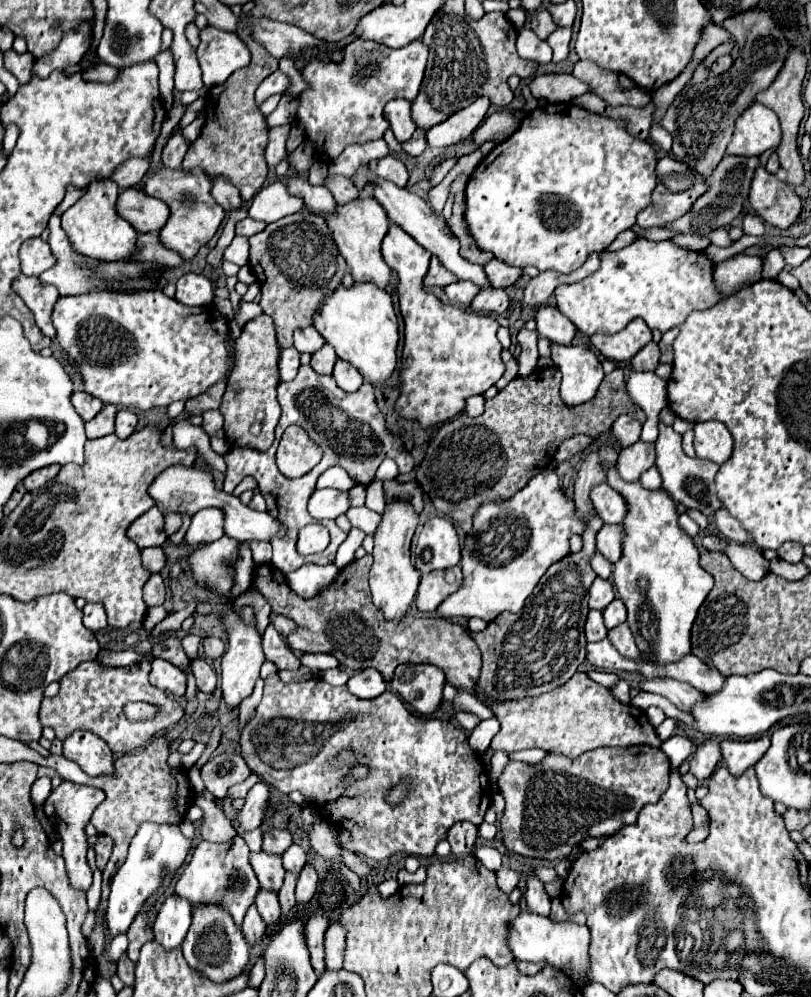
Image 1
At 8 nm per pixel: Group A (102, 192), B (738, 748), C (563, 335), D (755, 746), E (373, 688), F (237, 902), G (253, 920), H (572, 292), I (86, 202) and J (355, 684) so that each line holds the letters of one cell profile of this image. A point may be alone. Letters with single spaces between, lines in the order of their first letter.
A I
B D
C
E J
F
G
H

